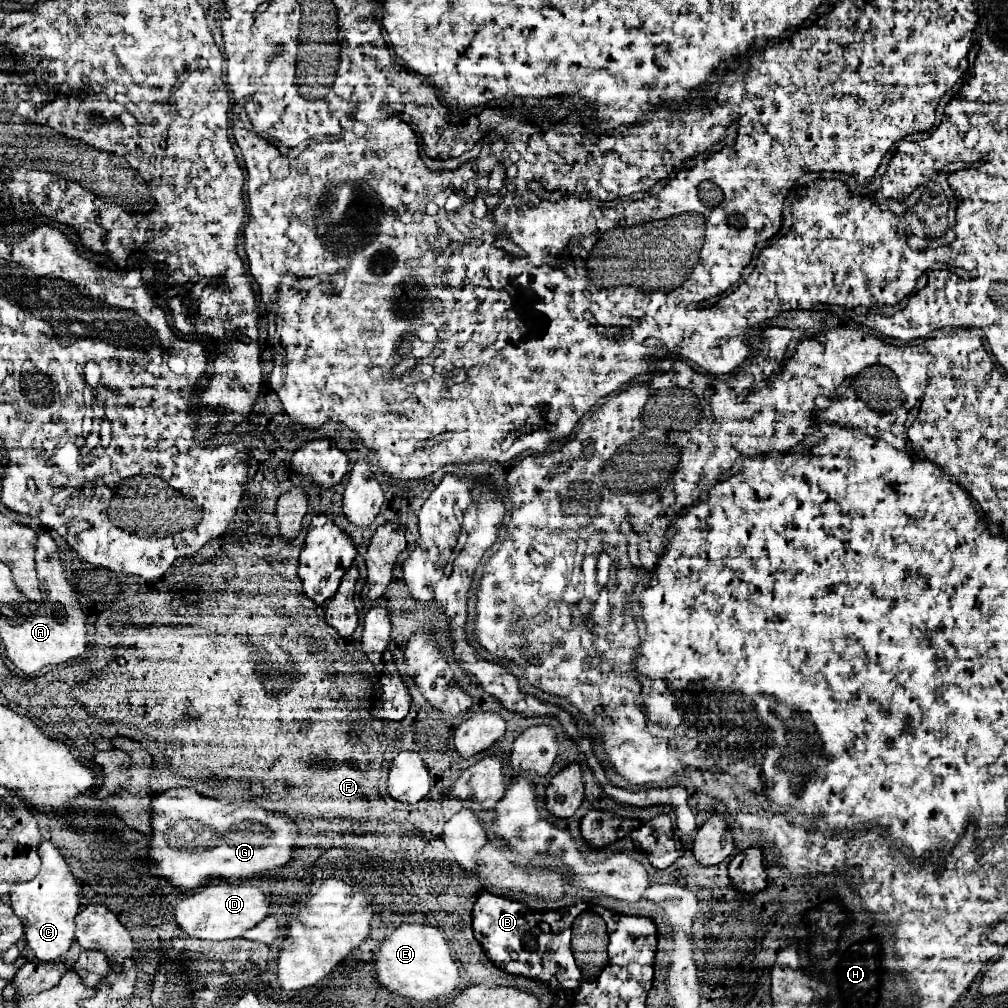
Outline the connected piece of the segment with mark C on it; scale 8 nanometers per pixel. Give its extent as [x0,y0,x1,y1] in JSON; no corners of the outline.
[10,868,80,962]

